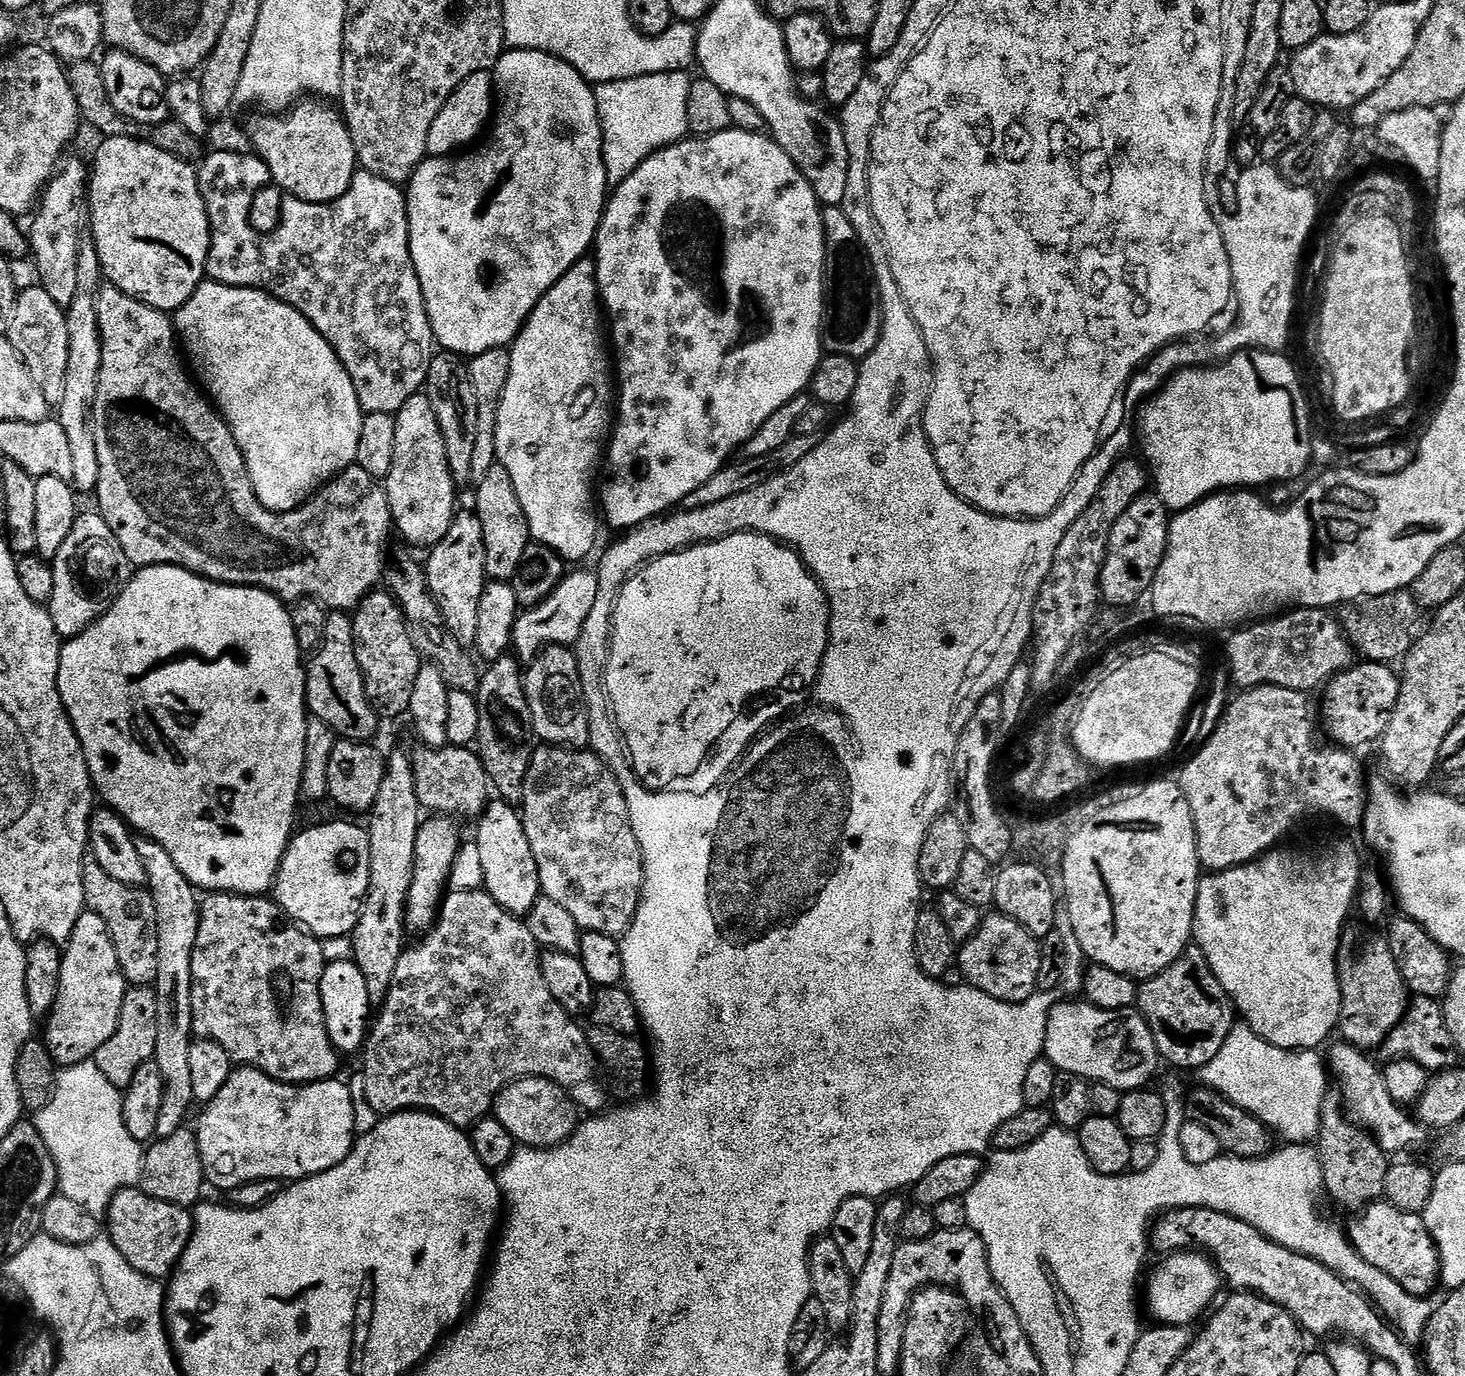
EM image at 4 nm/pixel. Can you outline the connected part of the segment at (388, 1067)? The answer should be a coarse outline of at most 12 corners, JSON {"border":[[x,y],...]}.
{"border":[[449,891],[364,1056],[378,1114],[471,1129],[513,1080],[605,1111],[527,923]]}

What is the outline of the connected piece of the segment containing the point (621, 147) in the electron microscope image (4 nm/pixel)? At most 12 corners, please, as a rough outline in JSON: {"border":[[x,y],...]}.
{"border":[[677,70],[595,85],[602,158],[620,184],[689,135]]}

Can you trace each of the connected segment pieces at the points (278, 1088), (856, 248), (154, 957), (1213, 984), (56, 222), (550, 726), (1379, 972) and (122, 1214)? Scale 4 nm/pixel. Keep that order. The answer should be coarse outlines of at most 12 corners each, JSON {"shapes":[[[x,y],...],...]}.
{"shapes":[[[234,1070],[194,1128],[205,1181],[304,1180],[350,1154],[340,1078]],[[839,204],[826,238],[825,353],[857,362],[884,315],[872,264]],[[84,861],[87,911],[106,922],[125,981],[158,974],[152,897]],[[1202,950],[1139,985],[1157,1052],[1205,1068],[1234,1005]],[[65,159],[26,232],[39,287],[65,310],[78,290],[90,175]],[[550,645],[523,673],[548,746],[589,747],[576,653]],[[1341,939],[1339,1035],[1379,1049],[1410,1003],[1387,943]],[[136,1186],[112,1199],[106,1235],[157,1282],[192,1231],[189,1209]]]}

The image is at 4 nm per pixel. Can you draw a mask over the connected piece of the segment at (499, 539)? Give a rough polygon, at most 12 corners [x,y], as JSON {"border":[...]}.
{"border":[[510,474],[475,485],[484,575],[512,581],[530,543]]}

